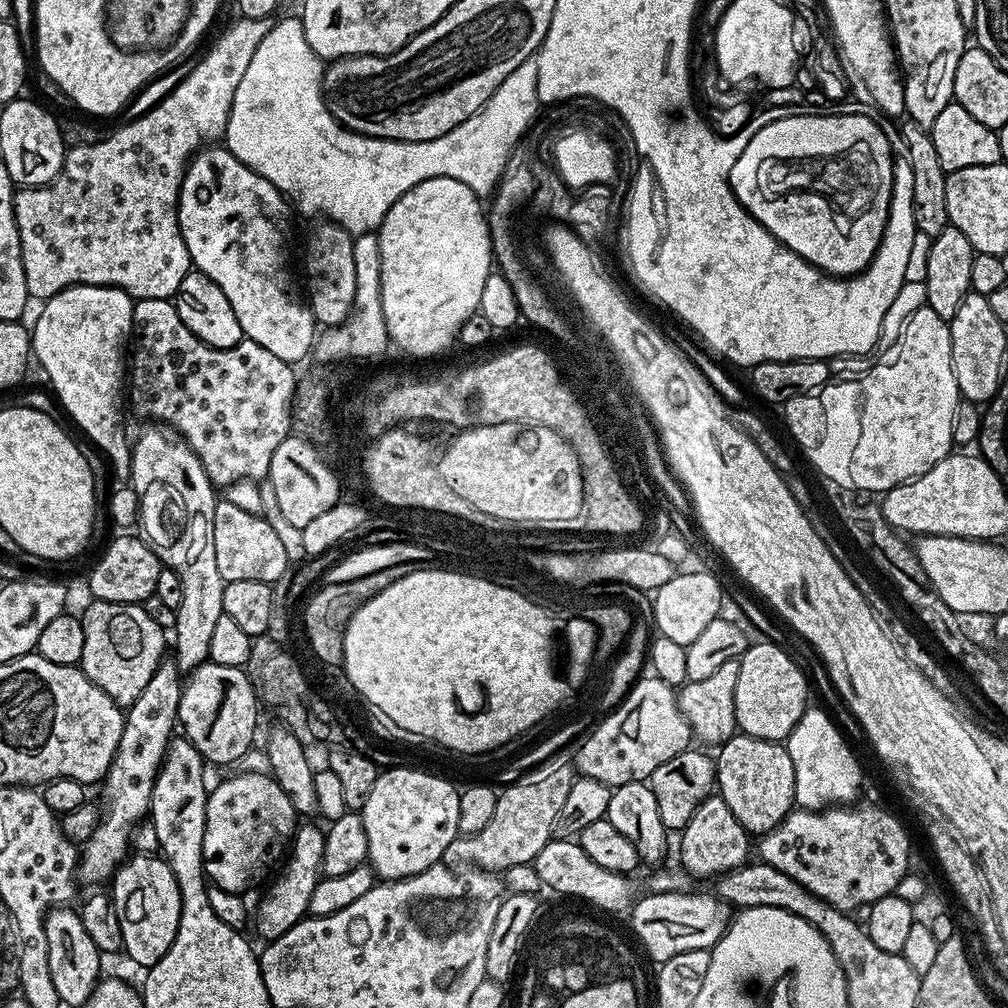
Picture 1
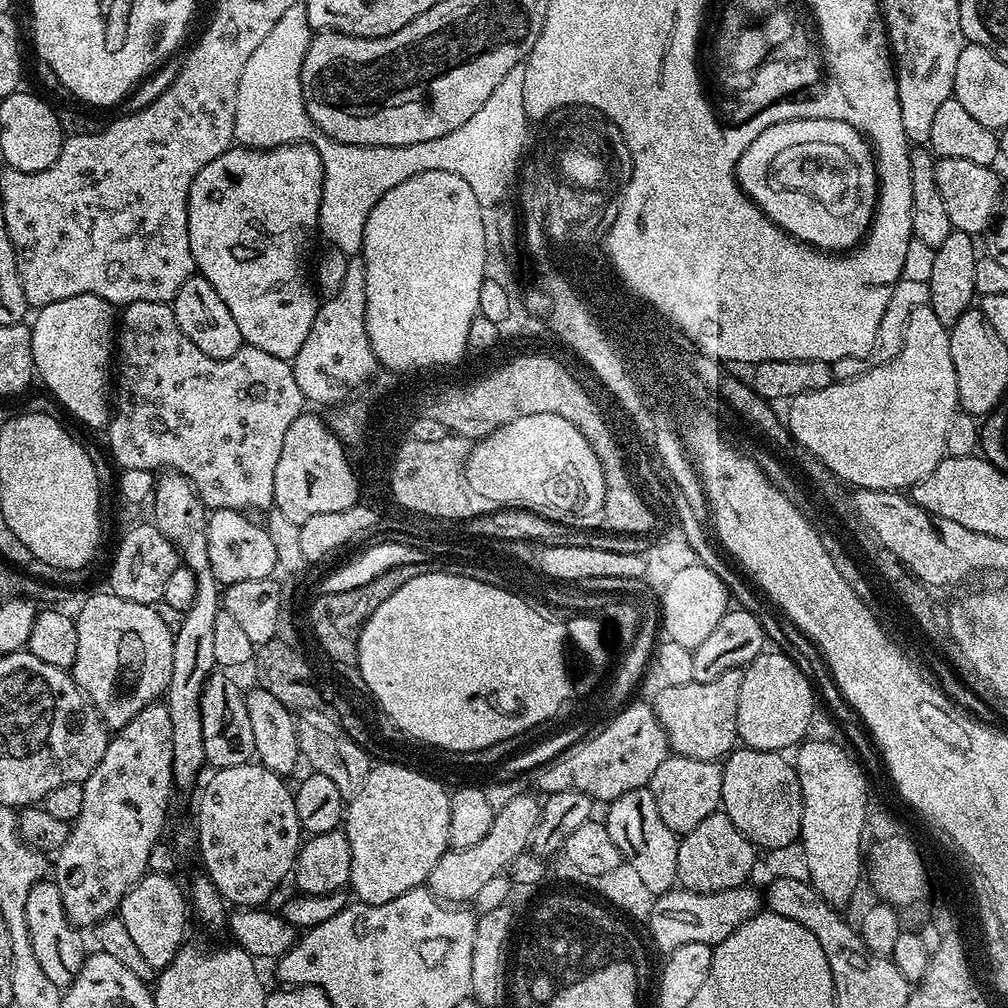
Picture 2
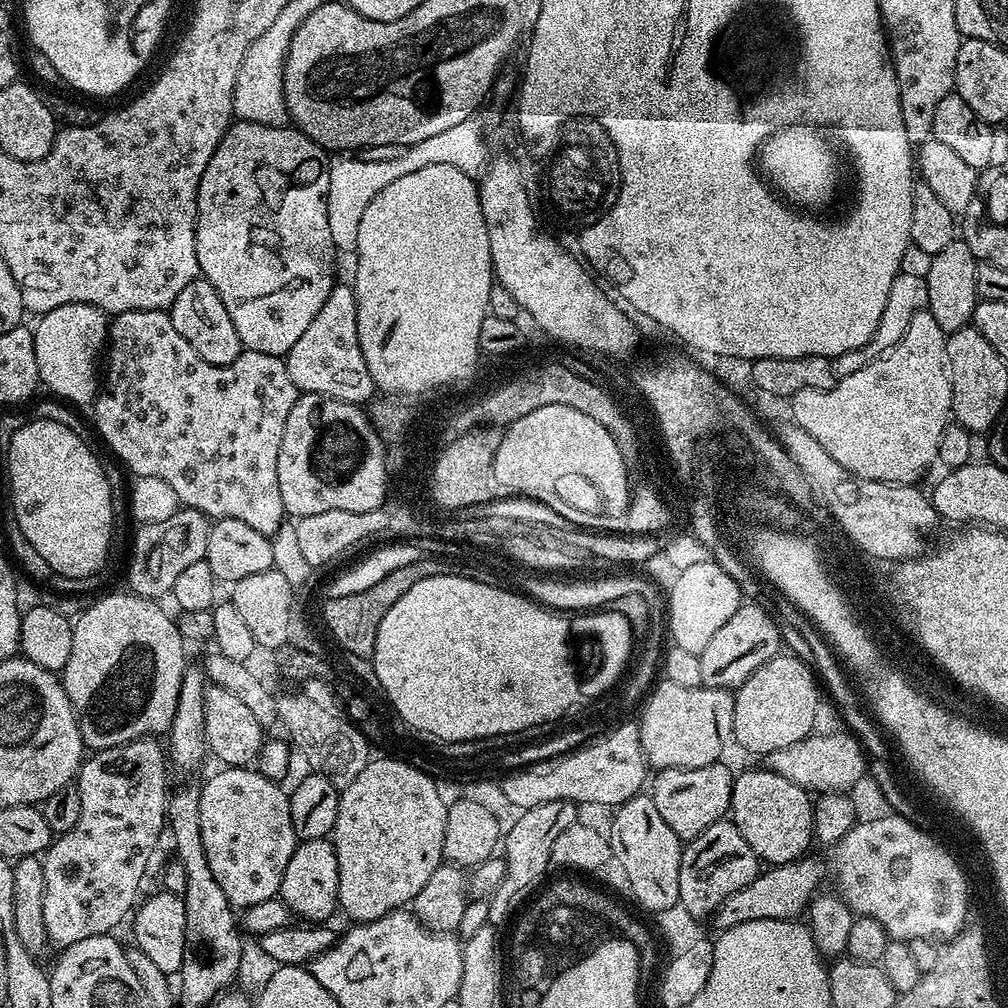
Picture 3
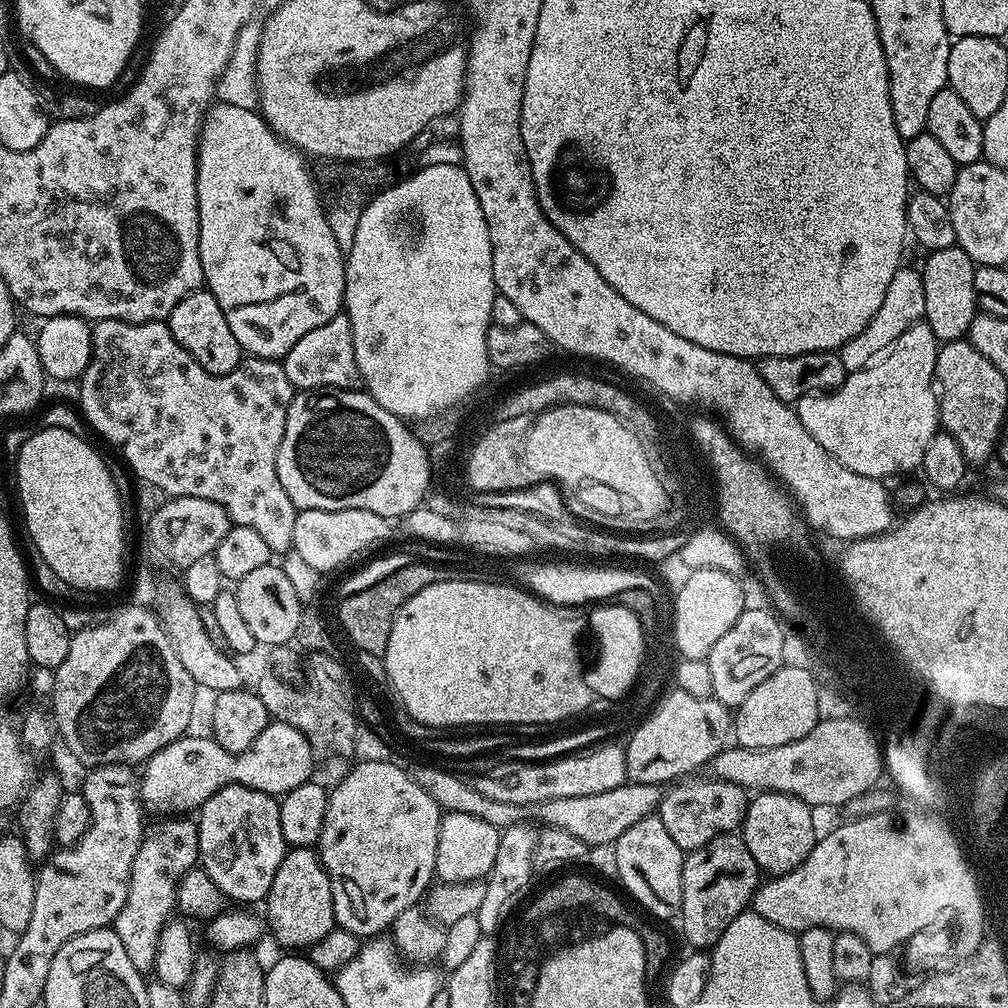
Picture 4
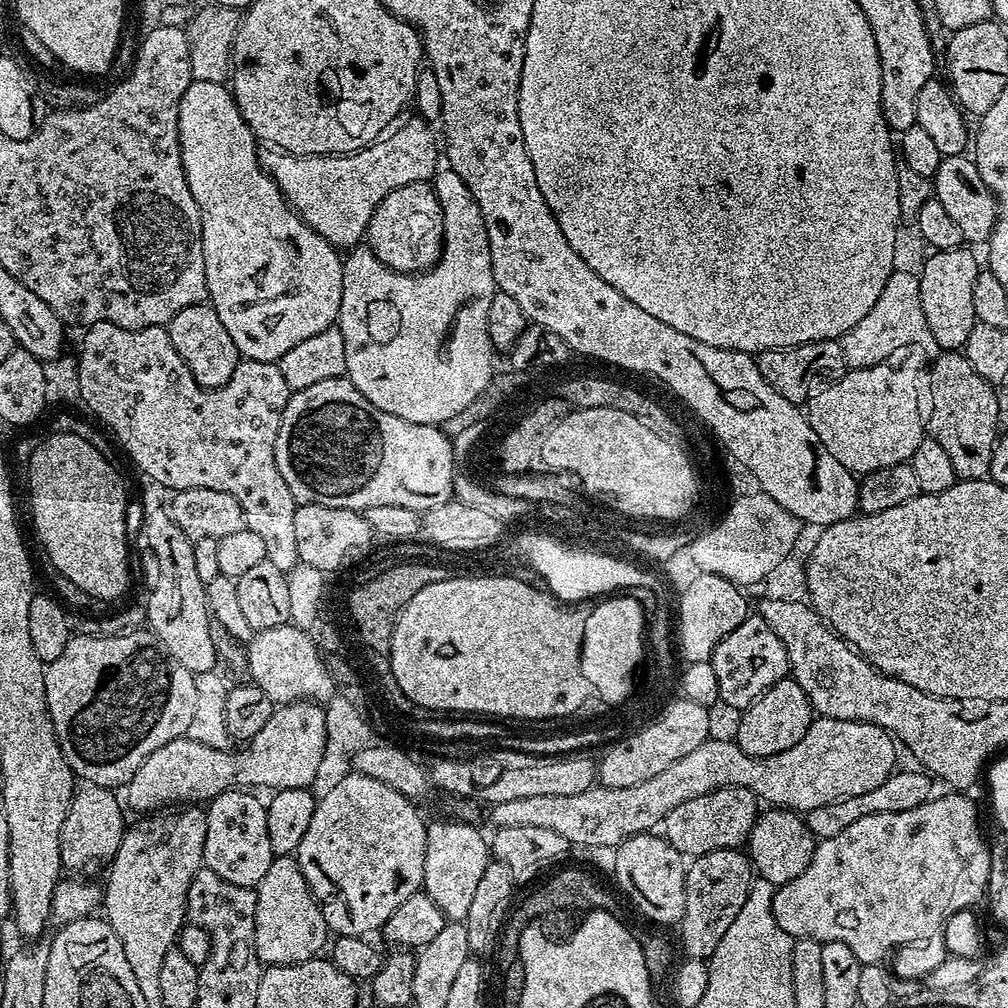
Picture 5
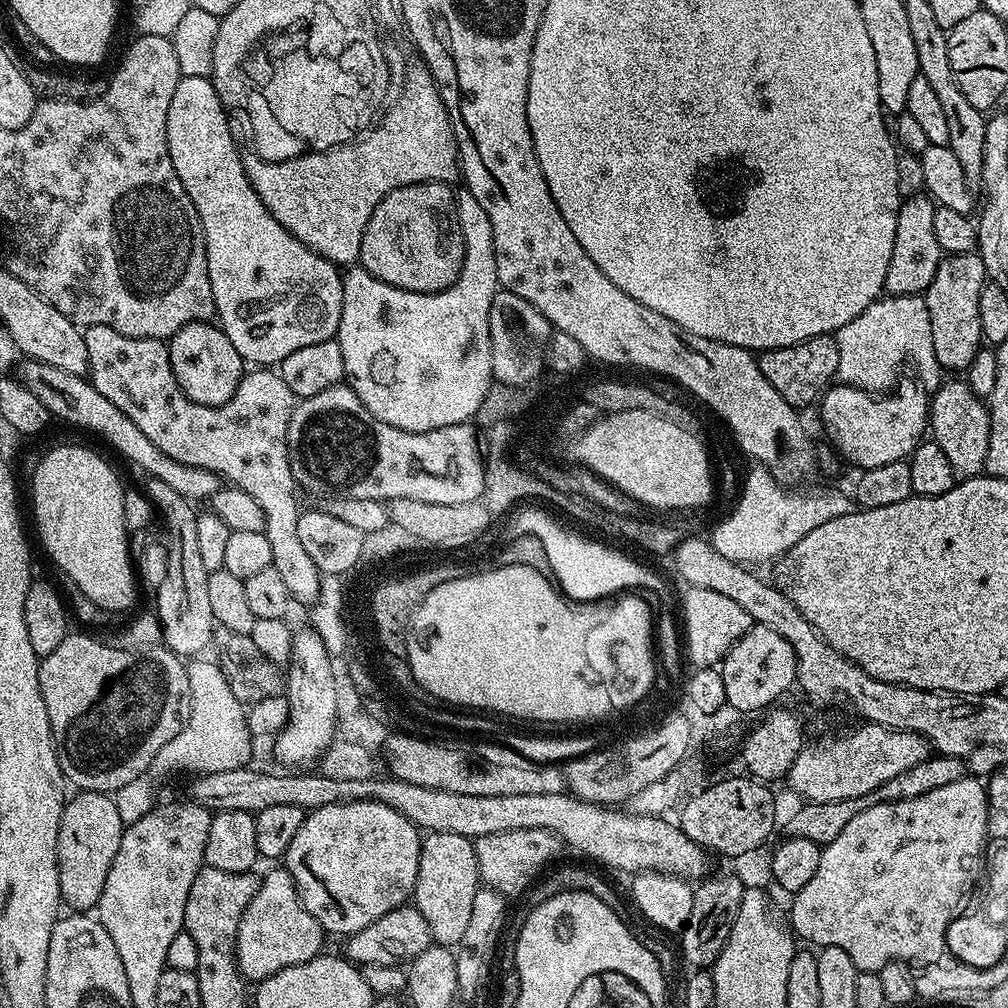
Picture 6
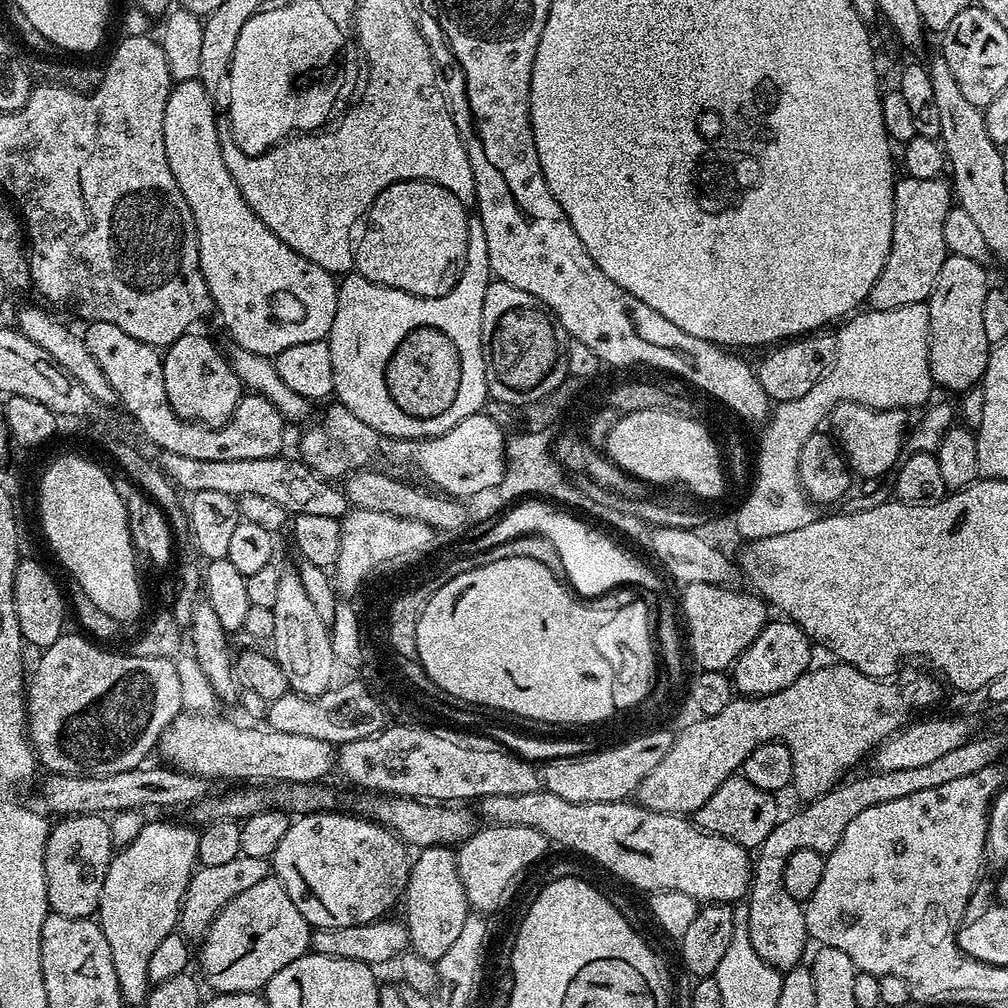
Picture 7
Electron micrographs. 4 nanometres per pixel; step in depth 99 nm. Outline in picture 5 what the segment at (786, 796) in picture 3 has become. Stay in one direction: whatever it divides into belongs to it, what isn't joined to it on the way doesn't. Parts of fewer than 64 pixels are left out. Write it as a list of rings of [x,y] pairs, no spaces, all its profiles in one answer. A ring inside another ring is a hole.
[[[773,807],[771,810],[761,811],[757,816],[754,830],[748,836],[746,852],[755,875],[773,886],[779,886],[794,882],[794,878],[801,876],[806,866],[810,866],[817,843],[803,815],[787,808]]]

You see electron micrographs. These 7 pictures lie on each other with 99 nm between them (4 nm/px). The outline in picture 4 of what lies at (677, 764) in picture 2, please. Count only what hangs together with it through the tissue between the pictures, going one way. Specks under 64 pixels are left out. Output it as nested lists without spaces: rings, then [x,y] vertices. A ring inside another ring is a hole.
[[[684,778],[679,782],[673,783],[660,797],[660,807],[658,815],[662,826],[678,842],[678,846],[685,853],[698,851],[700,847],[706,846],[716,836],[735,833],[744,823],[744,815],[748,809],[750,799],[749,793],[729,780],[717,780],[707,778],[708,780],[692,780],[696,778]]]

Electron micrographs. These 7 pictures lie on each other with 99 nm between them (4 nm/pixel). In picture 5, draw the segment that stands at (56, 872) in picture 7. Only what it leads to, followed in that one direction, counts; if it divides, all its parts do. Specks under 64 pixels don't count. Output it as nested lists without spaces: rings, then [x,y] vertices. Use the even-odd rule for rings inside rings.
[[[84,786],[72,797],[66,822],[62,822],[60,835],[60,867],[72,874],[84,874],[87,868],[96,868],[100,863],[111,861],[125,834],[126,822],[120,813],[122,800],[111,788]]]

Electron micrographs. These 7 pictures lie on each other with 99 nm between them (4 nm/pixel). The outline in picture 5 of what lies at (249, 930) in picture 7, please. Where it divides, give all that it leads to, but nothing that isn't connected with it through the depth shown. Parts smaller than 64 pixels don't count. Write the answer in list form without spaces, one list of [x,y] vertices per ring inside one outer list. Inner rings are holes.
[[[295,855],[275,857],[266,878],[255,889],[256,953],[261,965],[301,964],[317,959],[324,943],[325,948],[329,943],[330,929]]]

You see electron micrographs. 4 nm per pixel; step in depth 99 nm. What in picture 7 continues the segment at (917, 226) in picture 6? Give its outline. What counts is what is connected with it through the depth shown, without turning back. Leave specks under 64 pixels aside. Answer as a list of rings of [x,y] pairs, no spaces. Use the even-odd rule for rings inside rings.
[[[905,175],[903,179],[895,181],[892,249],[866,301],[867,307],[874,312],[922,304],[929,300],[938,282],[938,270],[942,270],[942,262],[950,254],[946,237],[942,235],[946,214],[954,207],[954,193],[949,181],[910,175]]]

